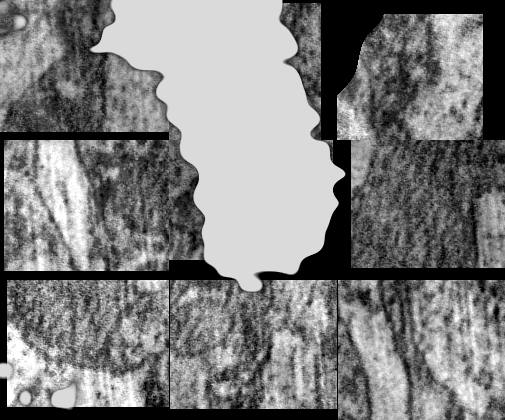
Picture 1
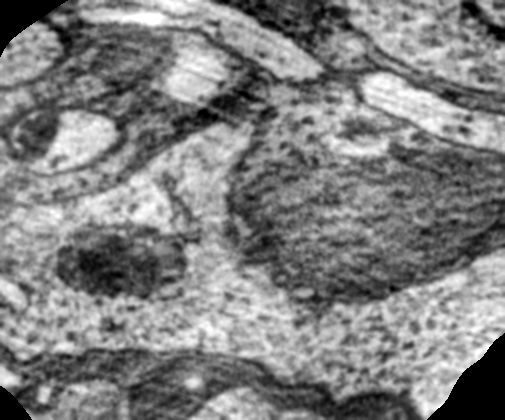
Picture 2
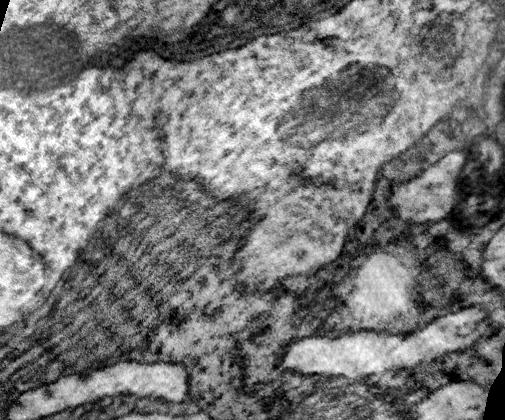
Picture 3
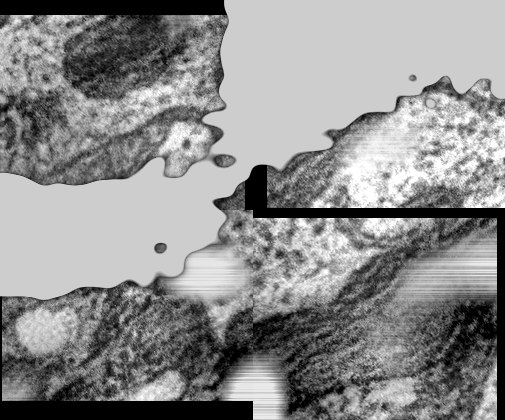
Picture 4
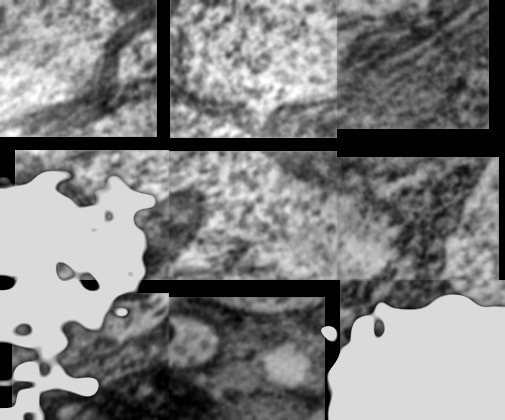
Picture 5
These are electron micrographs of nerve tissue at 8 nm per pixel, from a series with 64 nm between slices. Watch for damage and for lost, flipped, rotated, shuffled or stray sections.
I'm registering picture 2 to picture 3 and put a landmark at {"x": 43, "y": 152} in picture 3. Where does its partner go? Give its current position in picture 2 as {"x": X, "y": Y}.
{"x": 402, "y": 356}

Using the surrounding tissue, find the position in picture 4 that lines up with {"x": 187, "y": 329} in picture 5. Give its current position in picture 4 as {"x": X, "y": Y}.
{"x": 193, "y": 125}

